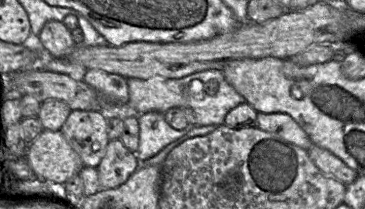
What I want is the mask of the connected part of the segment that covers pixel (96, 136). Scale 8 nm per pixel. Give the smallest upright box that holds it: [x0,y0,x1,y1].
[60,110,110,166]

